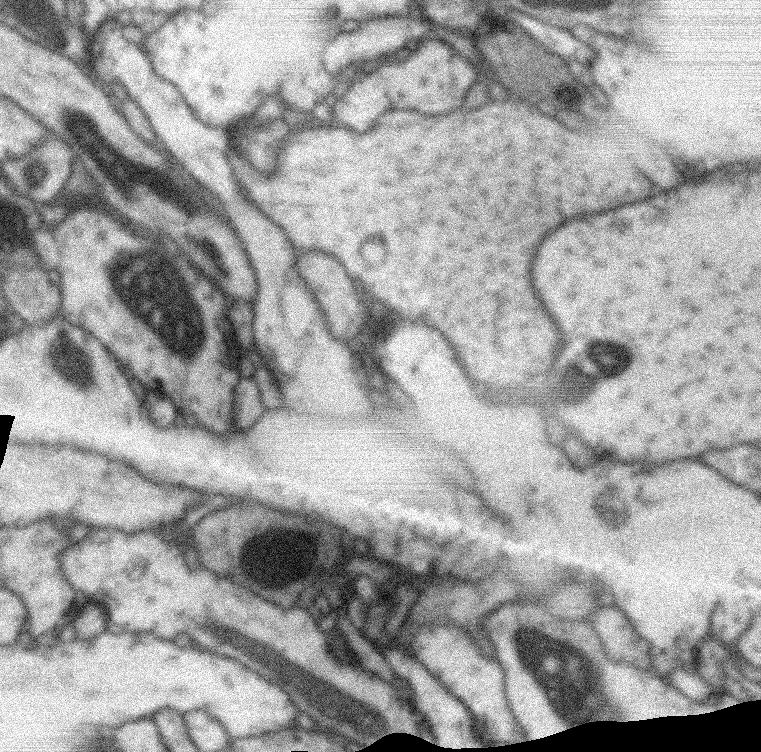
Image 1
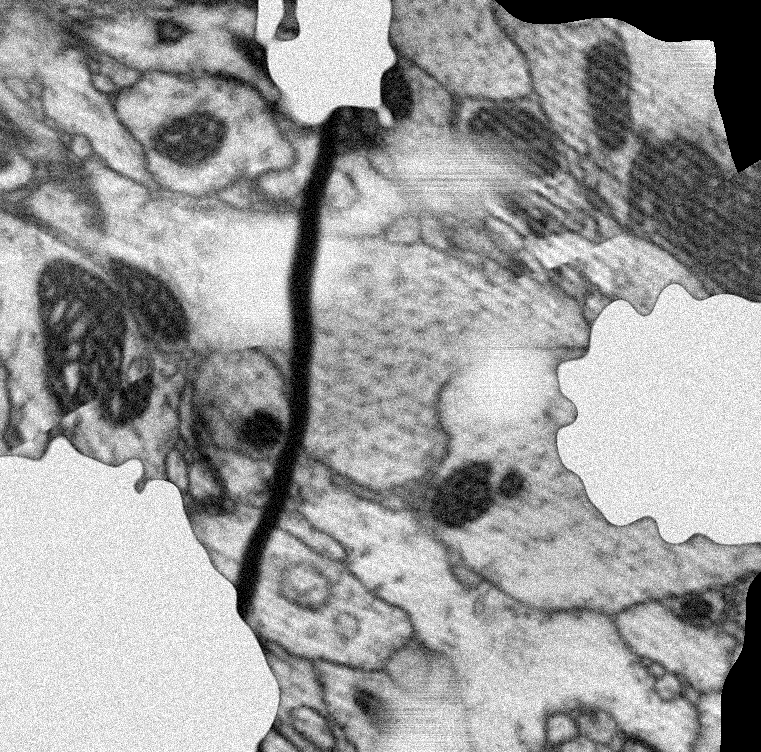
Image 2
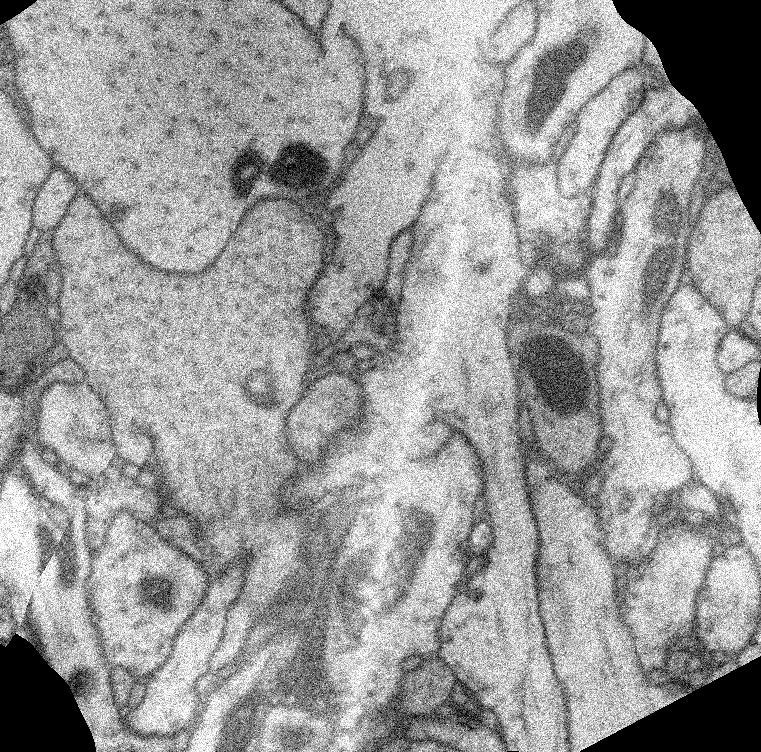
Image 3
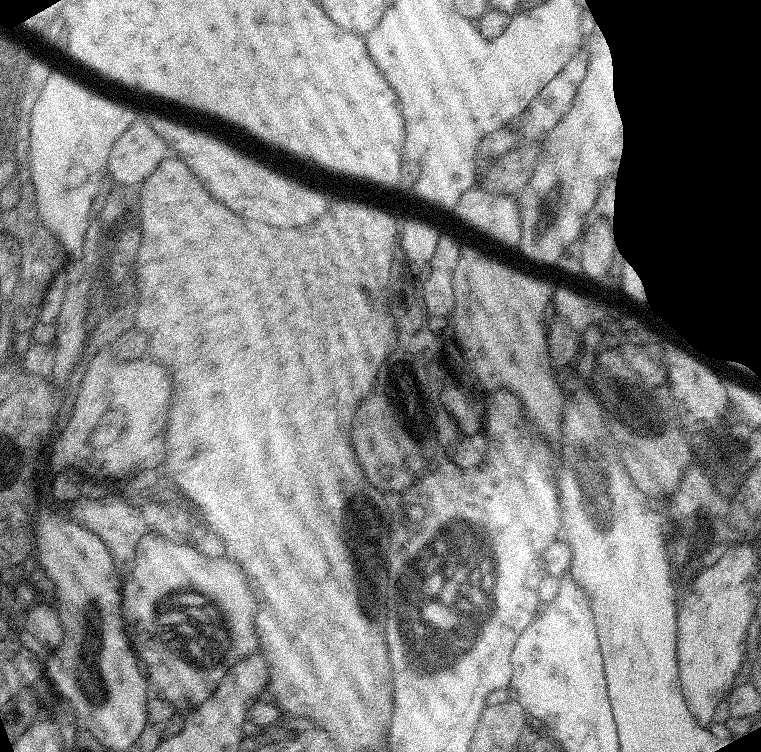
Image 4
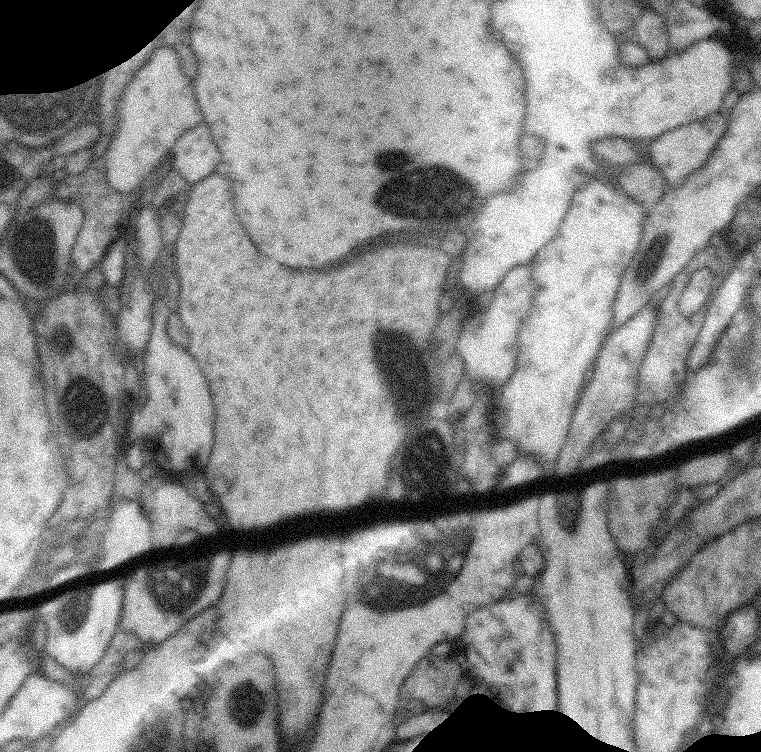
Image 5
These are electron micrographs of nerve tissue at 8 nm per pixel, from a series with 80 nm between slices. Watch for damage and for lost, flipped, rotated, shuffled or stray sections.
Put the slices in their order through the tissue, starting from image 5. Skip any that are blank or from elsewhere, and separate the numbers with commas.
5, 4, 2, 3, 1

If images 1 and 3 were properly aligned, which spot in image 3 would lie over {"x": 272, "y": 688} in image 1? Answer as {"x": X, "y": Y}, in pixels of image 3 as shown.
{"x": 667, "y": 322}

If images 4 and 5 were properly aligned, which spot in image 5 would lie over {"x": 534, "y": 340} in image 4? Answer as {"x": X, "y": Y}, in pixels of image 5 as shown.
{"x": 568, "y": 413}

